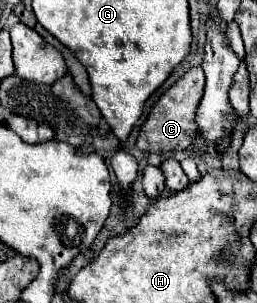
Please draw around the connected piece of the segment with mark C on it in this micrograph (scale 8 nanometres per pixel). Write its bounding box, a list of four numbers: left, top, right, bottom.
[137,67,205,153]

